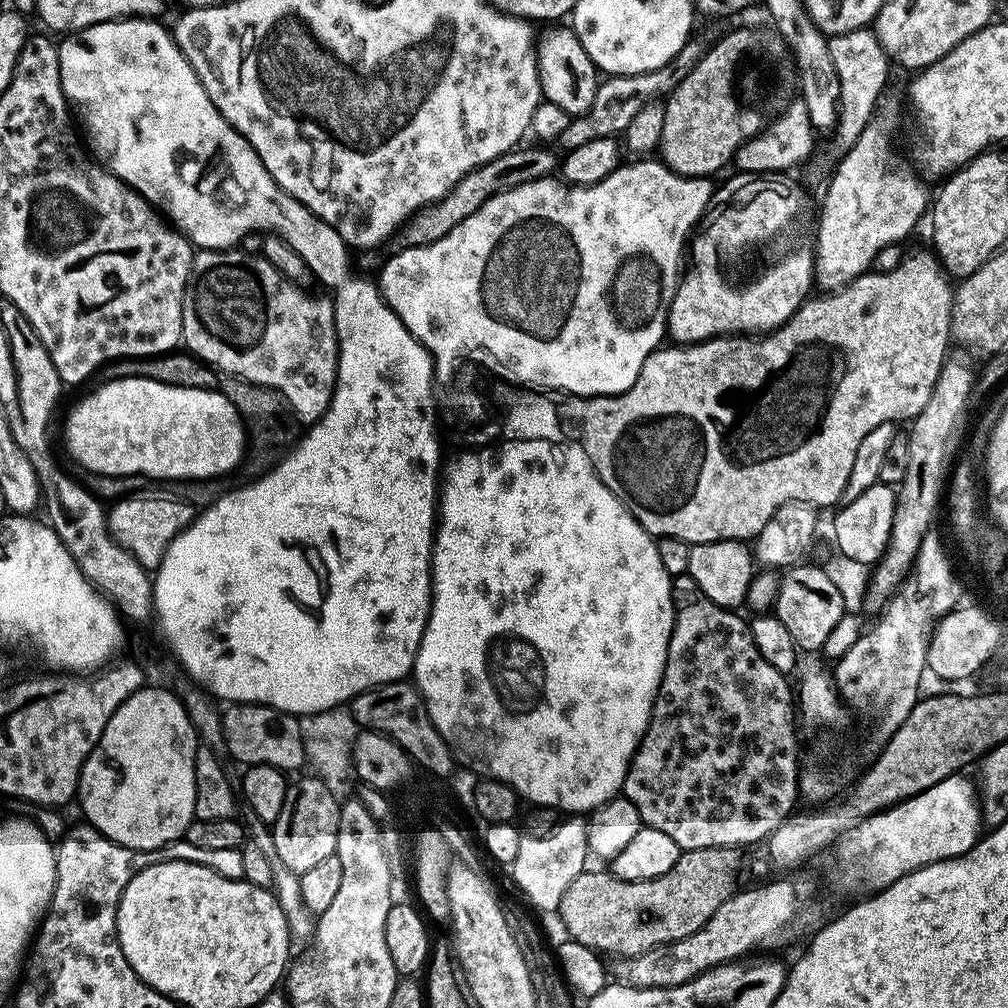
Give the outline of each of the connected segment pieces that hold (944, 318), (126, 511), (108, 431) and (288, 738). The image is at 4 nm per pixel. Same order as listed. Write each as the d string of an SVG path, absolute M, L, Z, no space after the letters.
M931 251L928 252L918 253L913 260L912 257L905 258L892 272L881 272L879 270L869 271L867 274L858 277L857 280L853 280L848 287L825 295L823 297L825 300L809 299L807 302L800 305L799 312L792 315L787 324L783 324L783 326L776 329L775 332L765 335L763 338L717 338L715 340L704 340L701 344L671 346L672 348L661 346L657 348L655 352L649 354L646 358L646 362L642 362L642 370L634 382L634 386L630 386L630 390L620 392L617 396L568 396L567 399L565 399L565 404L562 404L563 419L567 421L569 425L571 425L570 423L580 424L578 442L586 450L586 454L590 458L590 462L598 474L598 478L602 478L602 482L606 482L606 486L609 490L632 512L632 517L634 517L634 519L654 538L669 536L675 540L683 540L684 543L689 546L714 542L715 540L738 540L741 542L748 542L760 535L761 530L766 526L766 522L770 522L772 515L777 512L787 500L806 500L816 506L832 503L835 505L837 501L839 501L840 491L846 486L846 478L850 476L850 466L854 466L854 454L858 454L858 446L862 442L862 438L866 438L866 434L870 434L870 430L874 430L874 426L892 424L893 422L897 422L896 420L906 419L905 421L907 421L909 418L916 417L919 412L924 409L926 402L930 402L930 394L938 382L940 371L944 369L946 363L944 351L947 350L948 344L950 345L954 288L951 283L949 285L947 284L949 281L946 279L941 265L934 259L933 253Z
M136 496L133 500L120 500L113 508L106 512L108 531L113 540L135 558L146 570L160 567L160 560L168 543L179 532L183 532L194 519L194 508L185 504L183 500L169 498L169 500L147 500L144 496Z
M121 376L119 380L109 380L101 383L101 388L93 390L89 396L84 396L72 408L68 421L64 424L64 440L68 443L68 452L88 472L97 472L100 476L157 476L160 480L183 482L185 480L208 480L220 478L240 460L240 455L246 452L246 429L231 402L219 390L206 388L179 388L177 384L163 384L160 380L151 380L141 376Z
M232 702L223 709L222 719L226 752L241 760L241 765L270 764L281 770L305 767L304 742L297 717L268 704Z

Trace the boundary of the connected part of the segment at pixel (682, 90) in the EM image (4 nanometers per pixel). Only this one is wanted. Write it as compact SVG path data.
M721 35L716 45L679 77L680 85L678 80L671 89L672 97L667 97L658 152L661 152L663 163L679 176L711 177L711 172L718 171L727 160L729 163L733 159L740 146L736 141L732 88L728 88L728 60L728 40Z

